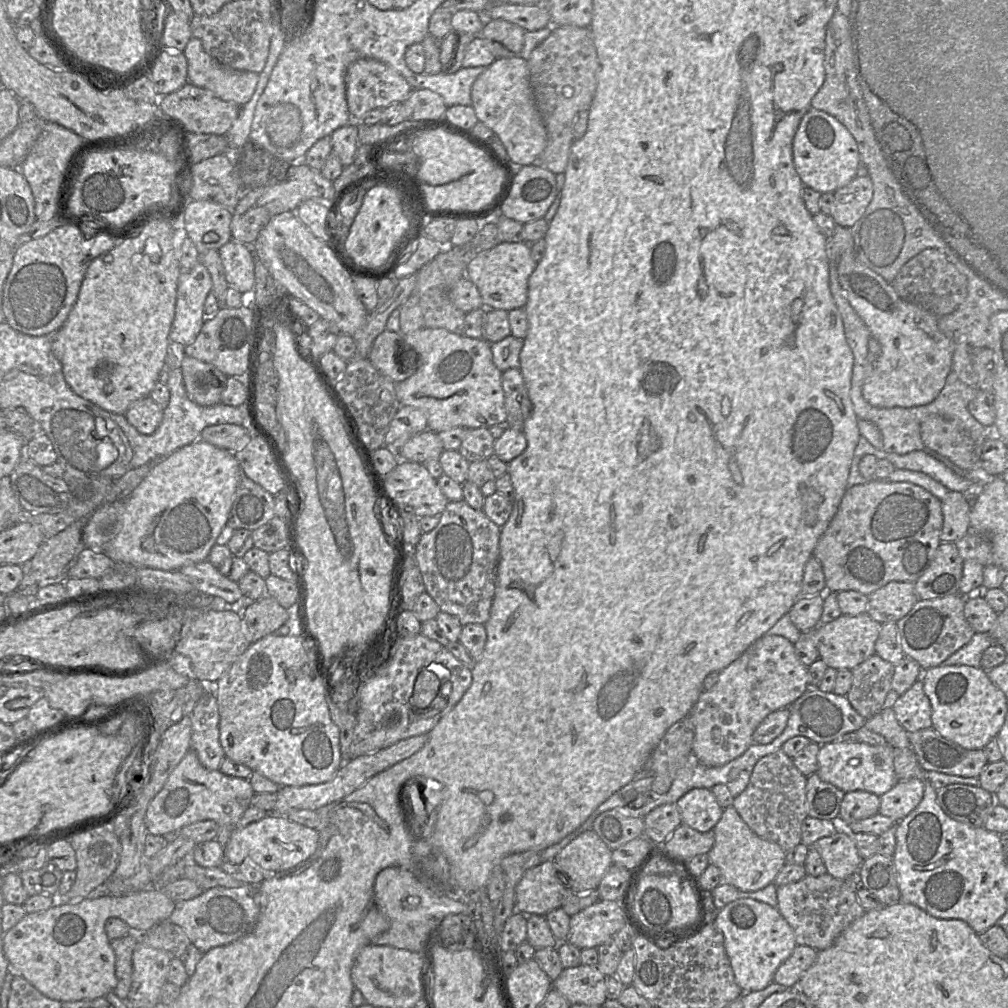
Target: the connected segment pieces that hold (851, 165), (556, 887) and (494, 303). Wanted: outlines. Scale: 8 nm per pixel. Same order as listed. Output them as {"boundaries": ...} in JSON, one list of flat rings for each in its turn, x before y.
{"boundaries":[[[814,108,801,118,792,139,792,155,795,170,802,183,821,193,834,193,858,176,861,166,855,138,832,115]],[[543,861,527,870,515,888,515,909,525,915,545,916,561,907,572,890,563,884,554,861]],[[501,241,496,246,473,254,466,265,466,276,477,286,486,309,507,312,524,308,528,300,528,280,536,267,531,256,530,243]]]}

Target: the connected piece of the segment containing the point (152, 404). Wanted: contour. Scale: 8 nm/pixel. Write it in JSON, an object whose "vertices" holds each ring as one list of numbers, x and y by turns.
{"vertices":[[146,396,132,402,125,417,141,434,150,435,161,424,163,409,150,396]]}

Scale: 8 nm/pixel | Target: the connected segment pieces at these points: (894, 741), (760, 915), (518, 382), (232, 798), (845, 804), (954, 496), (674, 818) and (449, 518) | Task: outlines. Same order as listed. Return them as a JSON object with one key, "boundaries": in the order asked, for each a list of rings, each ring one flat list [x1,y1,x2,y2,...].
{"boundaries":[[[883,708,866,719,864,726,882,735,886,742,896,749,909,749,908,733,898,722,892,708]],[[740,898,723,907,714,922,724,937,724,946,737,985,743,992,765,989,778,967,796,947,795,934,778,909,751,898]],[[511,368,502,372,502,388,507,413,506,427,522,430,531,411,531,402,519,368]],[[189,749,163,788,149,803,145,815,146,827,150,834,163,836,169,842,170,836,179,832,184,826,198,821,213,820,218,824,216,840,224,849,232,832,237,829,237,822,250,806,254,794,248,779,228,776,220,769,205,768,196,752]],[[867,791,845,793,839,813,839,825,849,825,876,815,880,808,880,797]],[[948,491,941,500,943,526,941,542,956,542,969,531,970,503,964,493]],[[676,803,660,805,643,819,644,834,654,846,665,843,672,832,682,823]],[[464,499,448,502,440,515,438,525,427,533,422,533,418,544,411,551,420,569,426,592,439,605,442,612,458,618,461,625,470,623,485,624,496,588,497,567,499,562,501,527,490,520,482,509,476,510]]]}

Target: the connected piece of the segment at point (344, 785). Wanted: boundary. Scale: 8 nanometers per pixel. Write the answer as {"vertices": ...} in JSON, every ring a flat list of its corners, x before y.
{"vertices":[[427,734,413,736,400,740,399,742,375,753,359,756,349,762,344,762,333,779,325,783,304,785,301,787,280,787,277,792,278,797,274,809,266,812,267,814,286,816,291,810,315,811,318,808,340,800,364,785,373,776,418,752,426,744,427,740]]}

